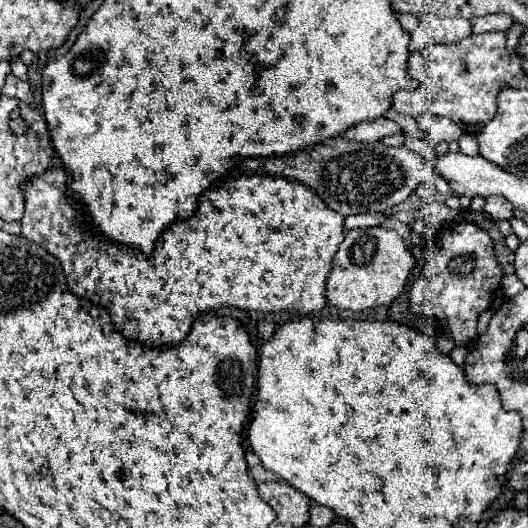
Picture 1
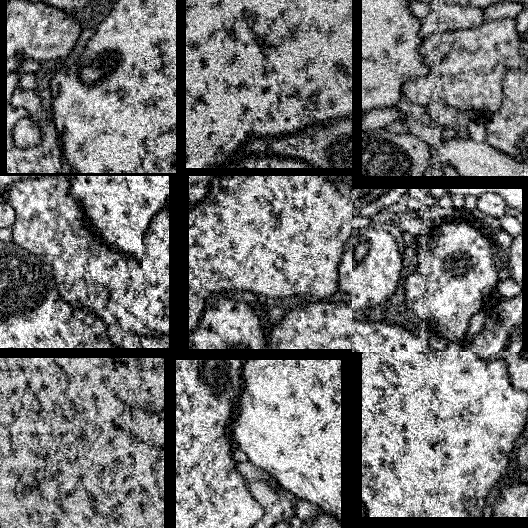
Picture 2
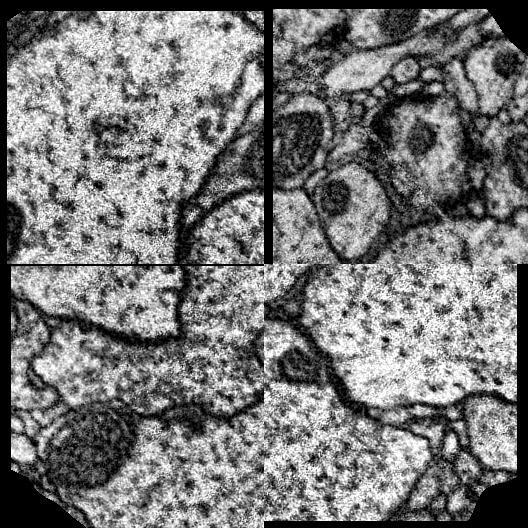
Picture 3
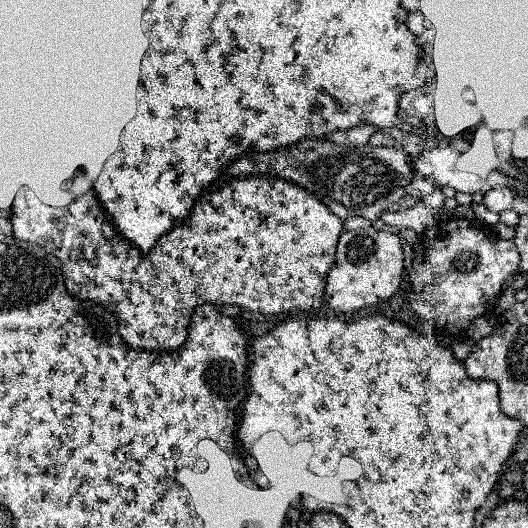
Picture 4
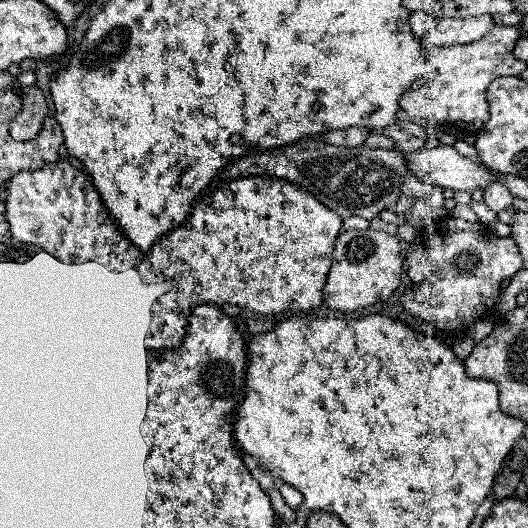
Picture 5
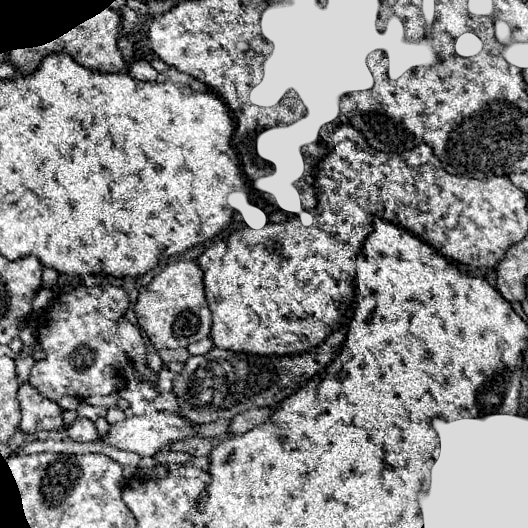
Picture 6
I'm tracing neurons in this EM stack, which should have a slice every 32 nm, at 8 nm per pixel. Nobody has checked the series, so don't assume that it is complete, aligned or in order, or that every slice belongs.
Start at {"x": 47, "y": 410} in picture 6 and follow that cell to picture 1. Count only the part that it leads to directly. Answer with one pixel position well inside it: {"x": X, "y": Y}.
{"x": 527, "y": 256}

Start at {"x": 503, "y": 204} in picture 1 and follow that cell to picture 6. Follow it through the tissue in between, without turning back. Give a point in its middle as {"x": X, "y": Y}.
{"x": 84, "y": 429}

